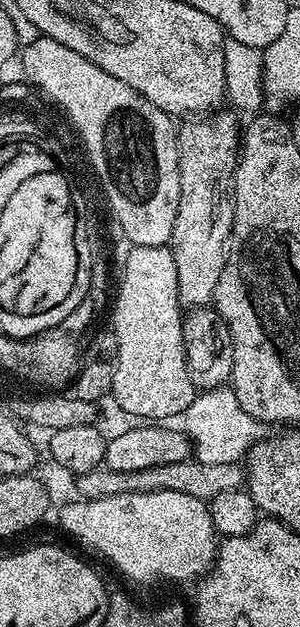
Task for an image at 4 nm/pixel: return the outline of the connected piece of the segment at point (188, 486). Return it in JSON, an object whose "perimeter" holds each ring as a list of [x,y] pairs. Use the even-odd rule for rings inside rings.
{"perimeter":[[[196,459],[179,463],[163,463],[163,467],[147,467],[144,471],[111,471],[107,468],[92,469],[86,473],[76,474],[78,498],[90,501],[111,495],[124,493],[146,493],[147,491],[183,491],[183,495],[195,495],[203,502],[212,501],[215,495],[223,491],[242,488],[247,473],[240,464],[208,464]]]}

